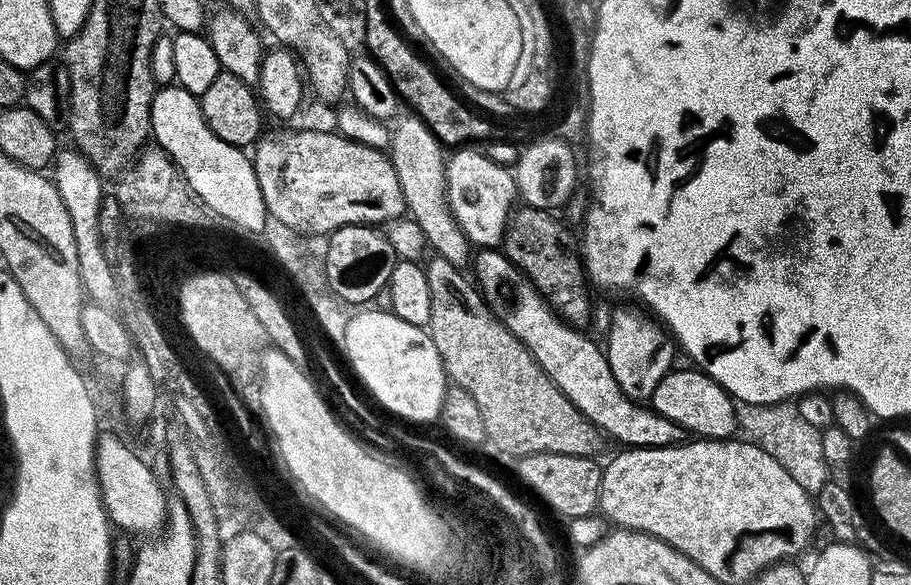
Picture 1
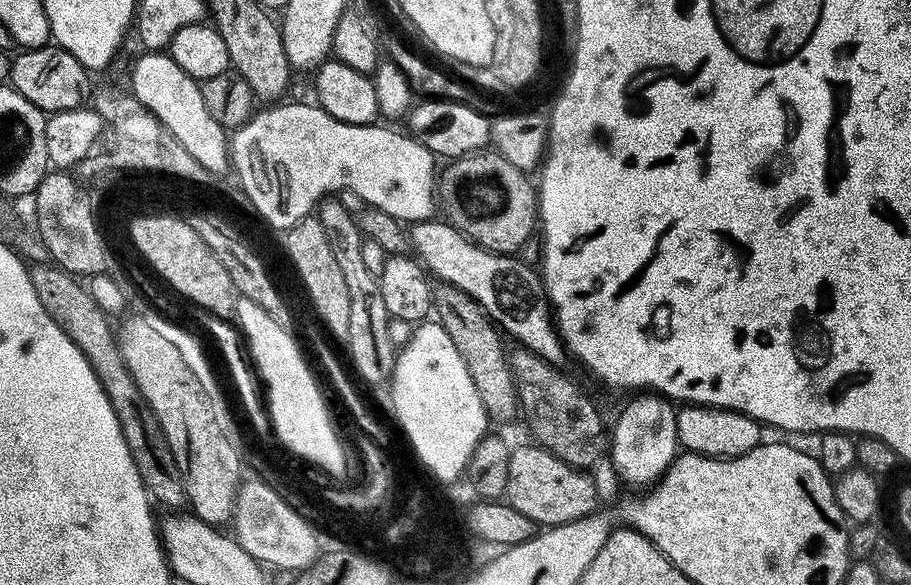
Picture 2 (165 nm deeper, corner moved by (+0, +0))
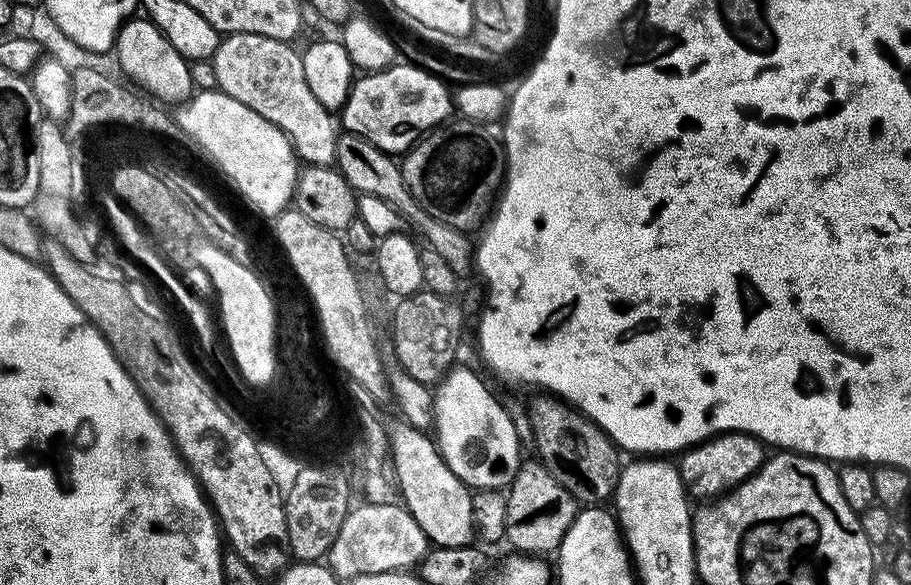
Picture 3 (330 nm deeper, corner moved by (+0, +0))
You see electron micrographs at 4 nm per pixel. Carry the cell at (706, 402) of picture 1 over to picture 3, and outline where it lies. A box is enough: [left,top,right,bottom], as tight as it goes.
[678,432,765,502]

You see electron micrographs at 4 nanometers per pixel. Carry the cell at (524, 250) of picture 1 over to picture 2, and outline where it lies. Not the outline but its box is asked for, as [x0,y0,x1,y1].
[438,150,538,253]

